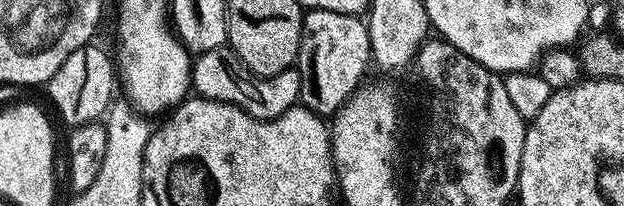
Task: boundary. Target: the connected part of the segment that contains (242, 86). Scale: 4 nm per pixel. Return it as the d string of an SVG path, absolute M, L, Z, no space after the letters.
M227 45L197 54L190 70L190 87L199 98L228 103L254 119L277 119L282 113L286 113L286 109L297 106L300 97L299 70L289 69L272 79L259 78L244 68L240 58Z

